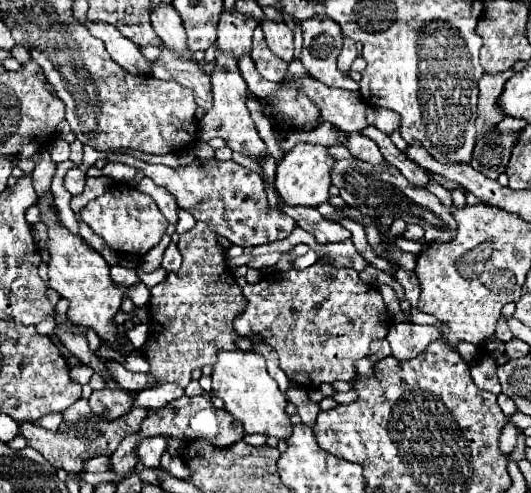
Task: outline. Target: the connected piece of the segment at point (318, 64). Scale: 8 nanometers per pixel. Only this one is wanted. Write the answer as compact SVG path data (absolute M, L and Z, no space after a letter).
M313 17L301 23L303 29L303 51L301 63L307 73L327 87L339 87L347 91L357 91L357 83L337 71L337 57L343 47L343 33L341 27L325 17Z

